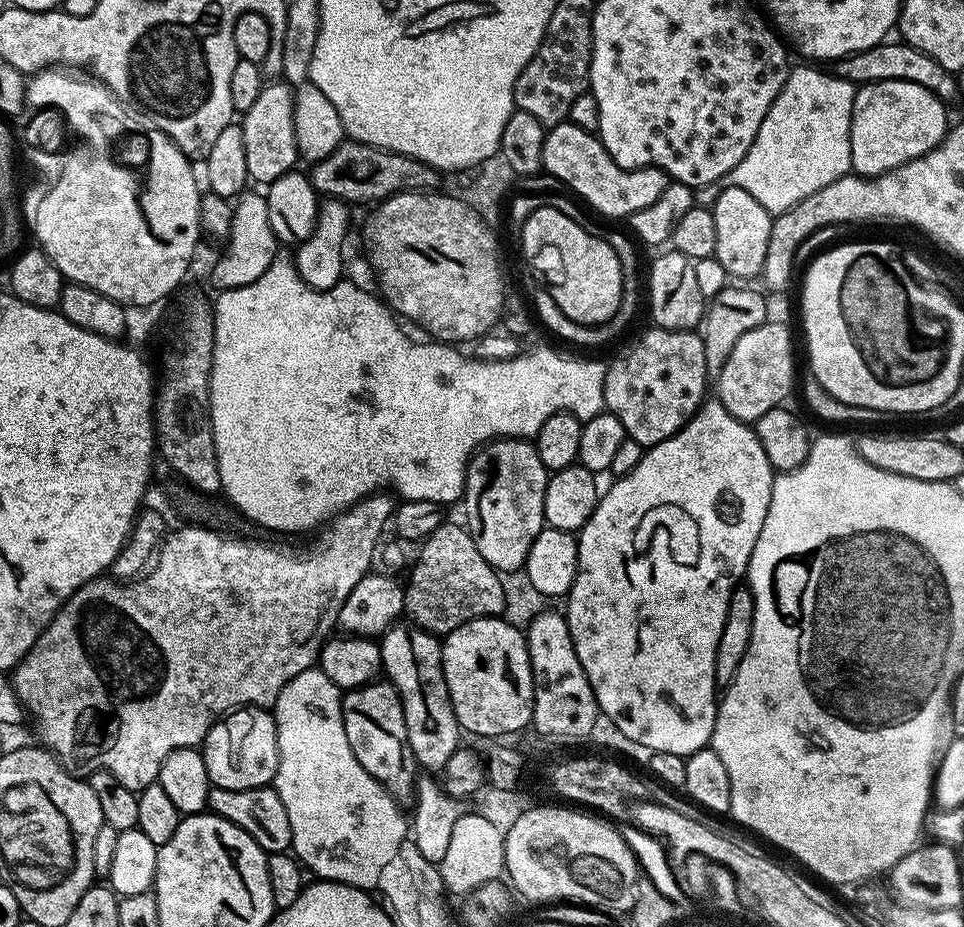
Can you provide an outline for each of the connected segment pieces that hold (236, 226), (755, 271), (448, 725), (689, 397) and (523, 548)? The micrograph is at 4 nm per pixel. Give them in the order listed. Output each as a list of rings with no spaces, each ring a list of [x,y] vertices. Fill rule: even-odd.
[[[252,191],[241,193],[233,205],[231,234],[224,246],[225,252],[214,268],[214,282],[221,291],[238,289],[257,281],[279,255],[280,243],[270,229],[265,195]]]
[[[725,186],[716,196],[716,204],[711,205],[714,214],[714,226],[718,229],[715,258],[729,277],[756,276],[764,269],[766,242],[770,242],[770,230],[774,219],[773,213],[763,206],[746,190]]]
[[[397,622],[385,630],[378,643],[383,675],[400,695],[412,756],[423,771],[425,768],[428,772],[443,773],[446,762],[461,747],[462,729],[446,686],[441,641],[415,624]]]
[[[648,326],[625,352],[620,352],[612,361],[607,361],[604,370],[604,407],[614,414],[614,418],[618,418],[618,422],[622,422],[625,437],[638,442],[641,448],[647,450],[686,426],[688,419],[704,403],[704,391],[707,388],[709,391],[710,373],[699,331]]]
[[[497,438],[479,448],[472,453],[468,466],[464,474],[464,495],[462,497],[462,505],[464,504],[464,512],[468,515],[466,520],[467,527],[470,529],[472,538],[482,554],[486,563],[500,574],[507,574],[506,572],[516,572],[525,567],[528,562],[528,555],[530,554],[530,546],[534,546],[534,538],[538,538],[538,534],[546,527],[544,522],[544,491],[548,485],[549,470],[542,462],[542,458],[538,458],[538,450],[535,443],[528,438]]]

